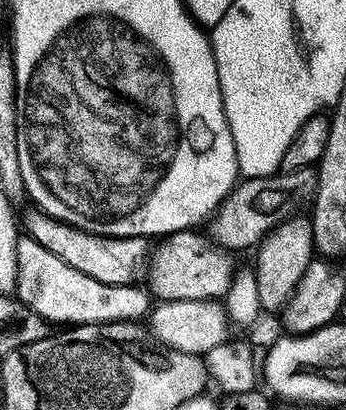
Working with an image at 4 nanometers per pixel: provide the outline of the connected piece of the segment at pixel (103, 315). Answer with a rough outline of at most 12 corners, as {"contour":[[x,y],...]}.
{"contour":[[29,238],[17,299],[54,326],[138,322],[145,287],[101,284]]}

